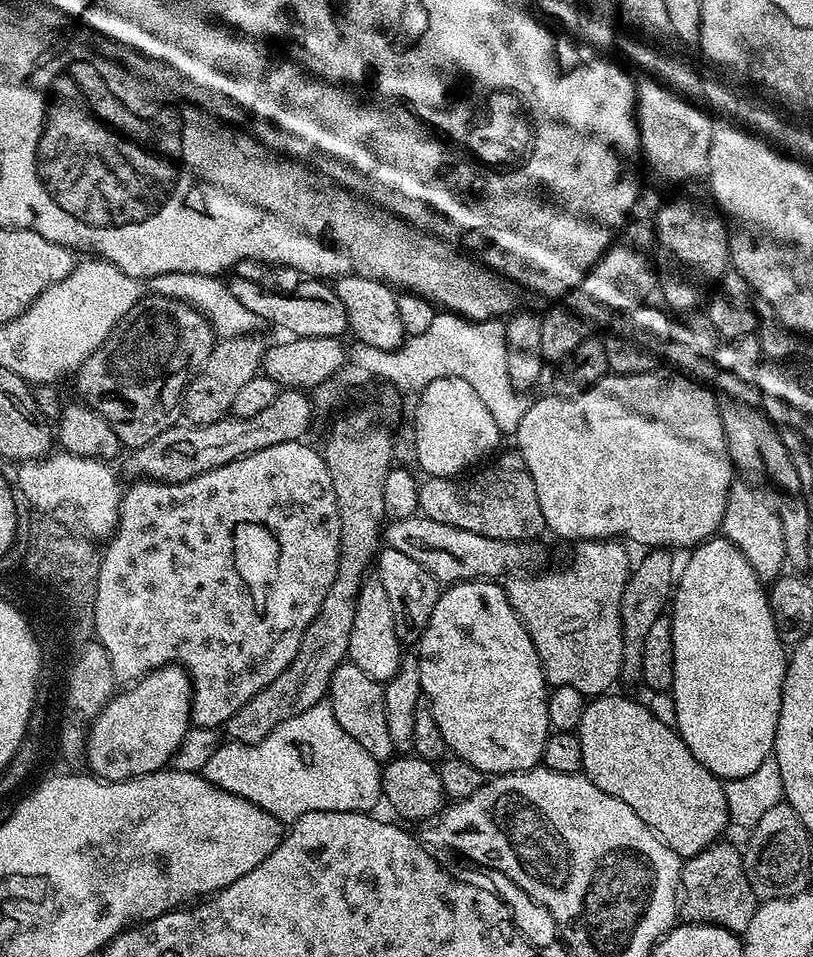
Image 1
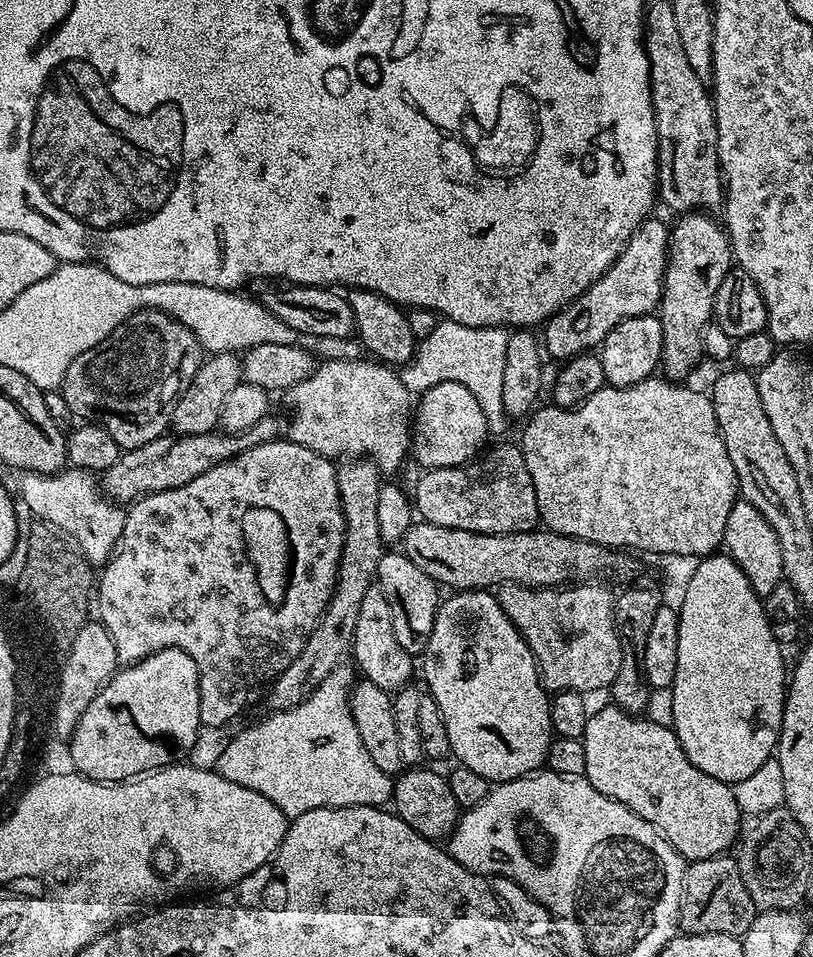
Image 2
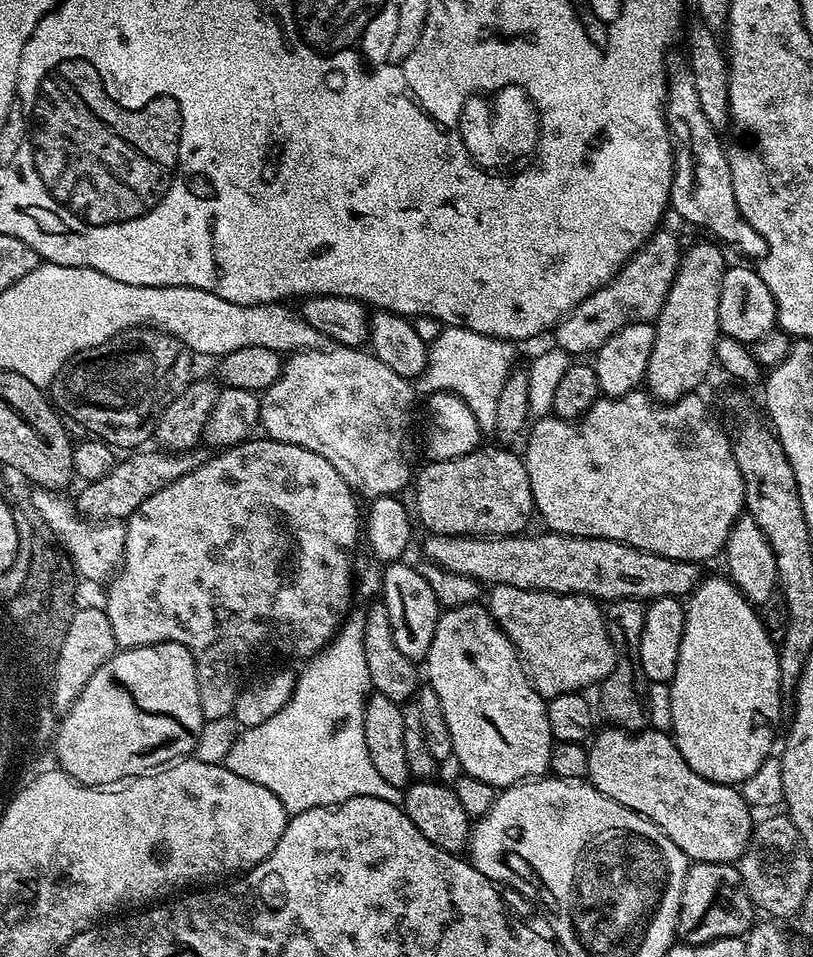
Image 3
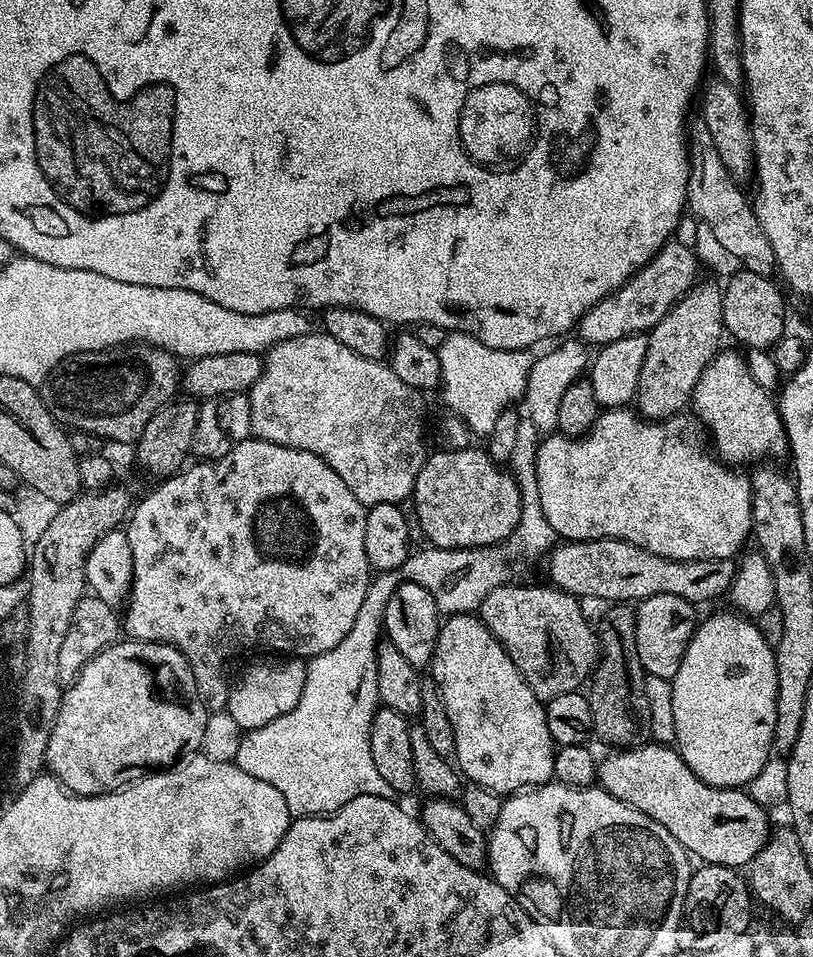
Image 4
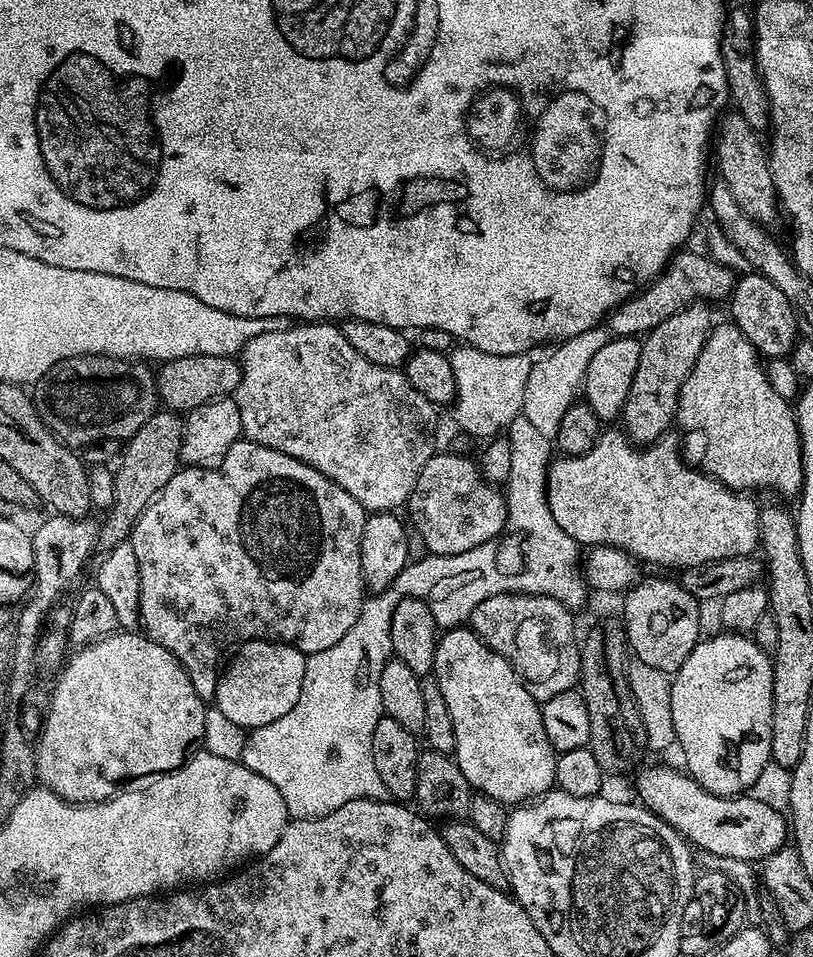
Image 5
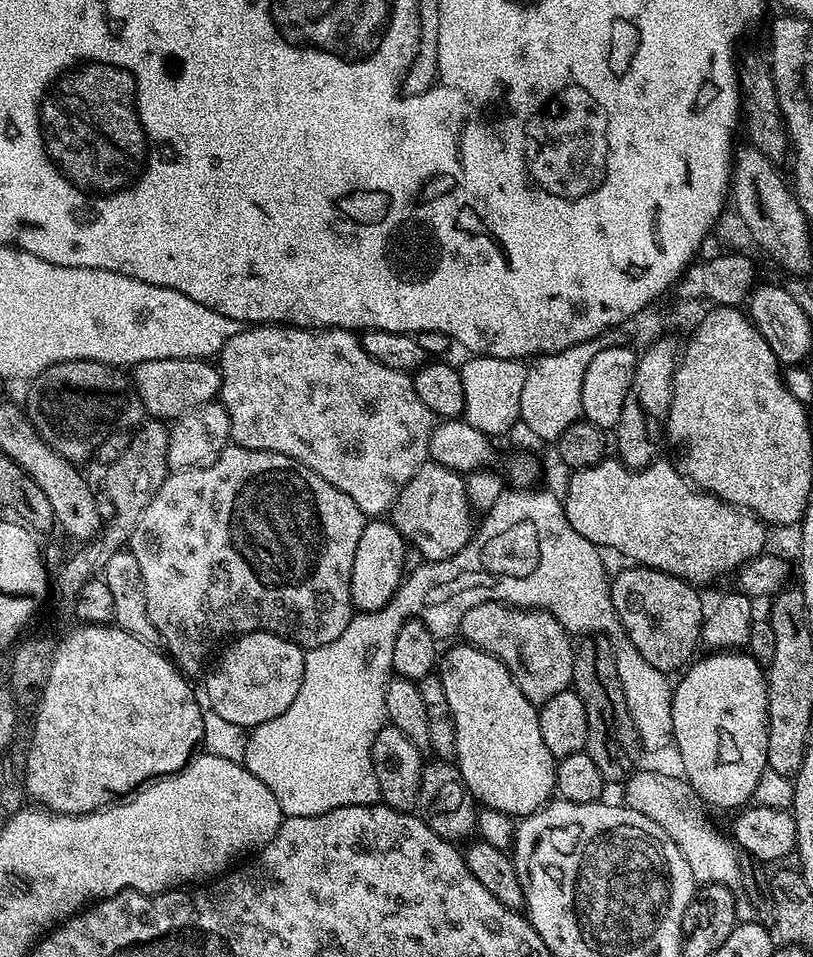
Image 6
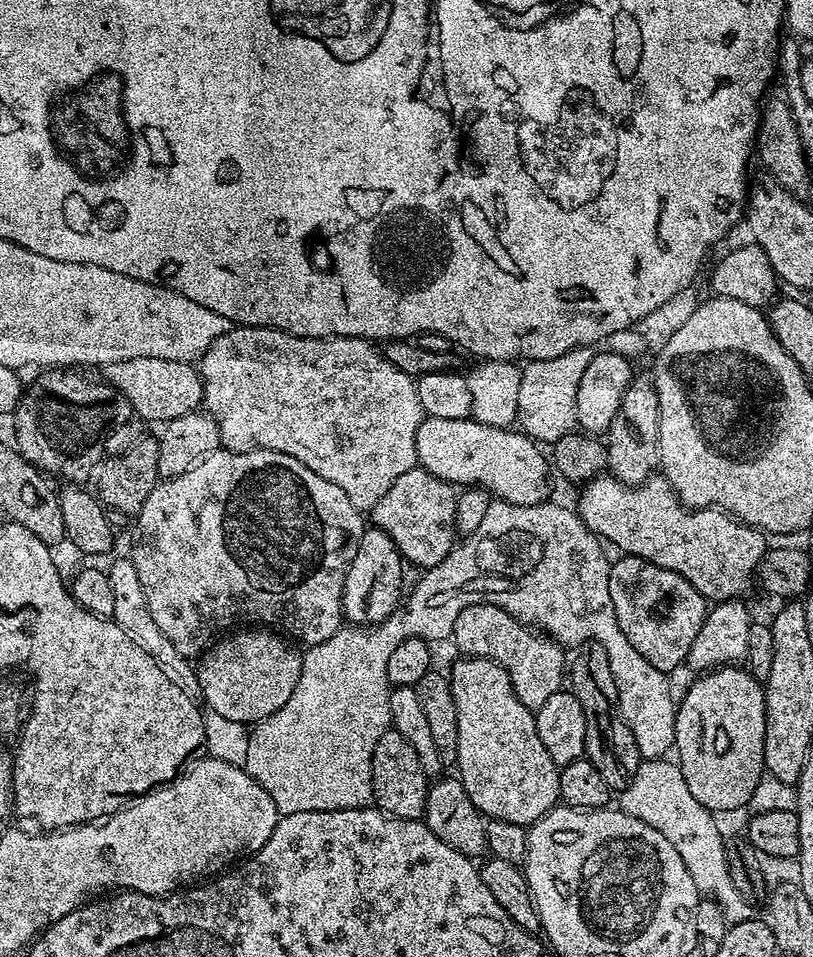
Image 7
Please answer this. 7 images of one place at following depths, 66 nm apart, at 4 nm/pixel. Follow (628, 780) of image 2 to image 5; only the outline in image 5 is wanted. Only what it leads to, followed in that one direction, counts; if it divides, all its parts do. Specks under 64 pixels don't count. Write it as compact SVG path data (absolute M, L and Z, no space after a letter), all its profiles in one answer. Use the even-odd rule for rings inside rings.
M644 768L635 773L636 792L639 803L654 816L659 816L671 828L683 836L693 849L701 848L712 856L721 856L724 862L741 862L740 860L757 860L763 862L770 854L785 847L790 836L790 824L785 813L774 806L766 806L766 802L758 802L751 794L743 796L715 796L706 791L696 780L683 771L675 772L672 768Z

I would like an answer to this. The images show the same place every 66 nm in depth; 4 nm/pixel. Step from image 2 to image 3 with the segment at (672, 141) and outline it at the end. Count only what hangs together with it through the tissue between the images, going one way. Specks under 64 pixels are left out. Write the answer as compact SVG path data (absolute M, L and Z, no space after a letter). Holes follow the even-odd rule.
M687 67L671 69L668 85L668 99L666 101L666 119L668 131L674 141L672 146L672 189L668 195L671 211L677 212L688 224L701 224L721 245L729 249L737 248L749 261L758 262L768 253L766 238L742 218L738 210L738 202L734 198L734 182L730 178L730 162L726 151L725 141L720 141L721 133L712 125L710 118L706 118L706 110L698 103L698 90L694 90L694 78Z

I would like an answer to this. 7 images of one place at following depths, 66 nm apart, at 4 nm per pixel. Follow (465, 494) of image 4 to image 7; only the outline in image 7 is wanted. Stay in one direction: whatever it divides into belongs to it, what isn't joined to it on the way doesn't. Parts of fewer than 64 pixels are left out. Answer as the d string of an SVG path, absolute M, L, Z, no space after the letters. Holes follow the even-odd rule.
M417 466L406 470L406 474L386 490L386 494L371 508L370 520L372 516L371 523L390 534L394 546L398 546L401 557L409 565L417 564L420 570L427 570L445 560L457 543L457 495L453 485Z

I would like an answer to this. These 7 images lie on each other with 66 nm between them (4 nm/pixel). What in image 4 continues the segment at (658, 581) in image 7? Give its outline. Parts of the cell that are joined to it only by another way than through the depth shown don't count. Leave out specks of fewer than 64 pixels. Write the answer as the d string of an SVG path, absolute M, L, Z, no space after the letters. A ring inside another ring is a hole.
M654 594L639 601L635 610L636 658L640 661L641 669L647 675L671 681L678 674L678 666L682 666L686 646L696 630L697 609L690 602L686 602L686 598L678 598L678 594Z

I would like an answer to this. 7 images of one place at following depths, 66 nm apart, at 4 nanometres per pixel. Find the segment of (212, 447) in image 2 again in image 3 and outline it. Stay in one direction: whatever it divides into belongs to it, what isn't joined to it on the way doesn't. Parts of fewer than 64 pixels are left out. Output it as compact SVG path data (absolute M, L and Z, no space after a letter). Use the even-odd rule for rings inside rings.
M136 450L125 458L117 459L116 465L106 474L106 478L87 481L84 488L77 496L74 503L77 512L81 516L95 522L98 520L122 520L127 521L129 516L150 498L150 494L158 494L170 482L178 482L186 474L190 474L197 466L204 463L205 453L200 450L191 452L170 452L167 450L155 450L156 452L144 452L148 450Z

